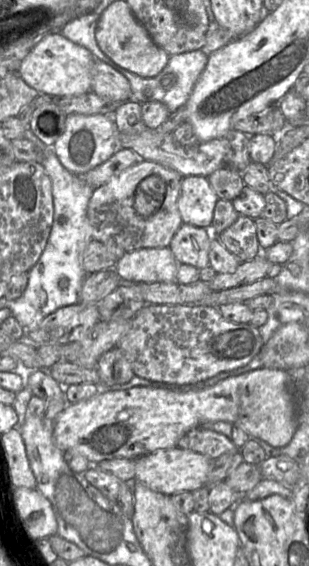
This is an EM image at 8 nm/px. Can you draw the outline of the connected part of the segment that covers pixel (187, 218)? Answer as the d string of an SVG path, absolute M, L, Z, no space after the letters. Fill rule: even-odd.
M206 176L183 177L178 197L178 209L183 223L196 227L210 227L218 200Z

